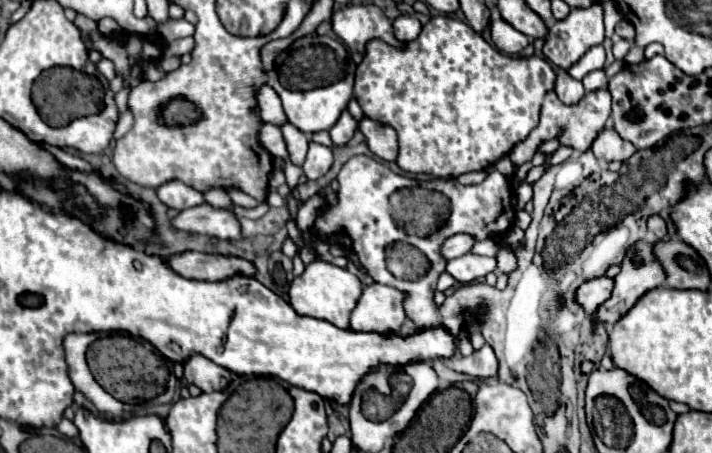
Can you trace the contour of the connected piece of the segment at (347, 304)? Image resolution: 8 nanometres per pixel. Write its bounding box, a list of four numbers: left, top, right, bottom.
[288,259,362,329]

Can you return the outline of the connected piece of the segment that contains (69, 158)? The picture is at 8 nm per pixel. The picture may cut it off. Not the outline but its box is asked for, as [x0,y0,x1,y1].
[38,143,94,169]

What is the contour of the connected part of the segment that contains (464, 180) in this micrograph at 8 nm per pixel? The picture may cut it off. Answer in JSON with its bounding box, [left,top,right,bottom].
[458,169,486,185]

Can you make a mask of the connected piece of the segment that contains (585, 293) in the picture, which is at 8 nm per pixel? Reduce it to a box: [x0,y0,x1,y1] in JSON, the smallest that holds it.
[576,277,614,315]

